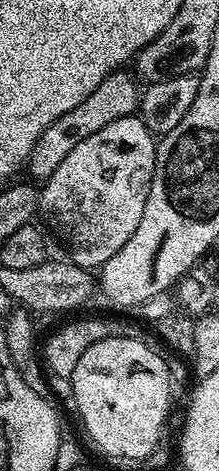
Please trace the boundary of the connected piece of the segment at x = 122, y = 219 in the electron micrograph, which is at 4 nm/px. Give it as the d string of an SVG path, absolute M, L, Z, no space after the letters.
M139 116L123 117L110 123L110 127L102 127L102 131L94 131L90 139L82 139L82 143L78 143L78 147L74 147L74 151L70 151L62 163L58 163L58 171L54 171L43 182L44 187L42 185L39 190L39 208L50 220L60 224L60 233L68 240L67 256L72 264L89 271L99 270L101 265L118 255L126 239L134 235L150 195L157 144L157 138Z

